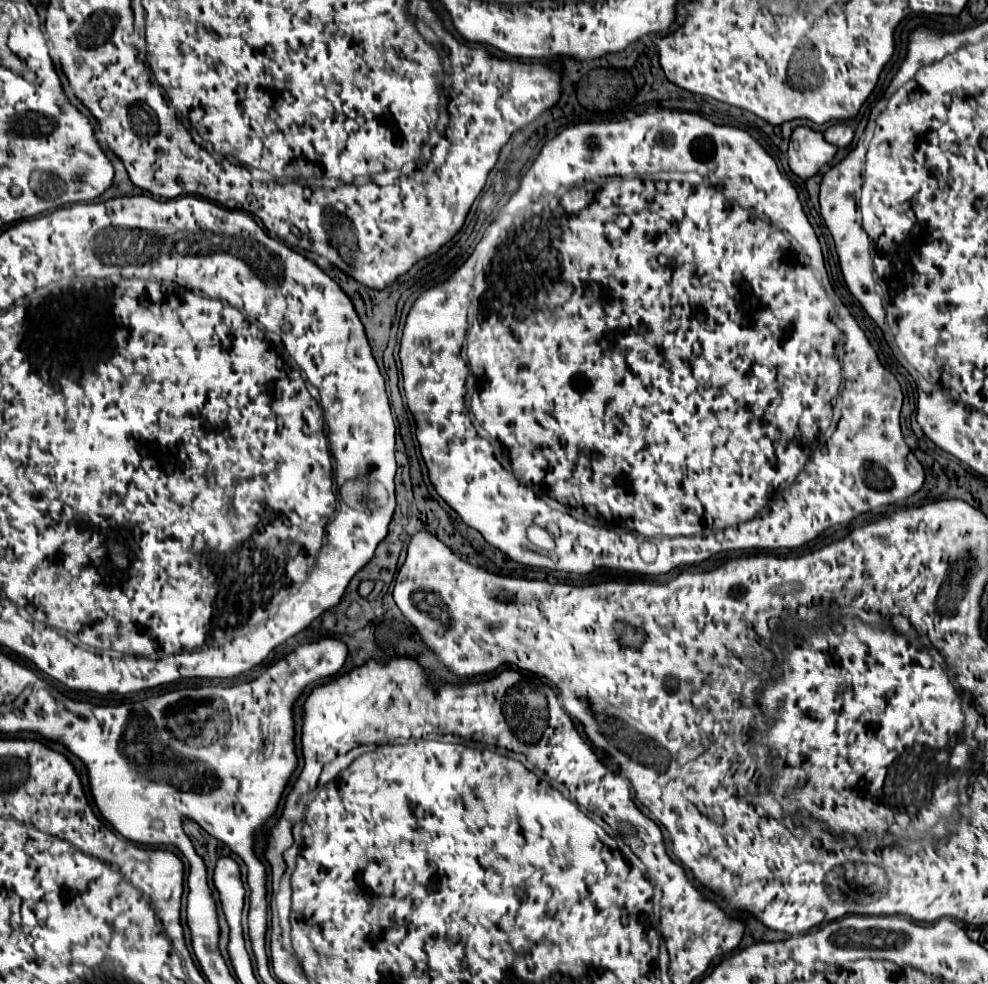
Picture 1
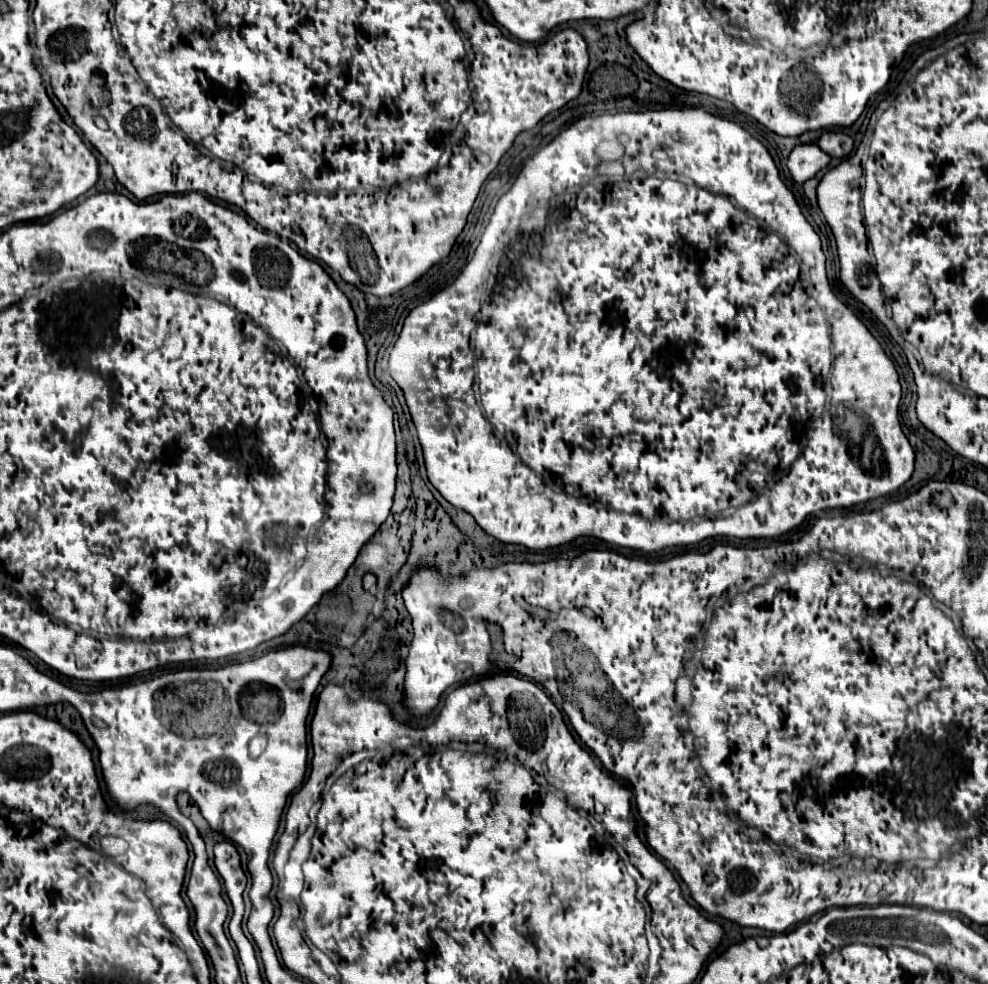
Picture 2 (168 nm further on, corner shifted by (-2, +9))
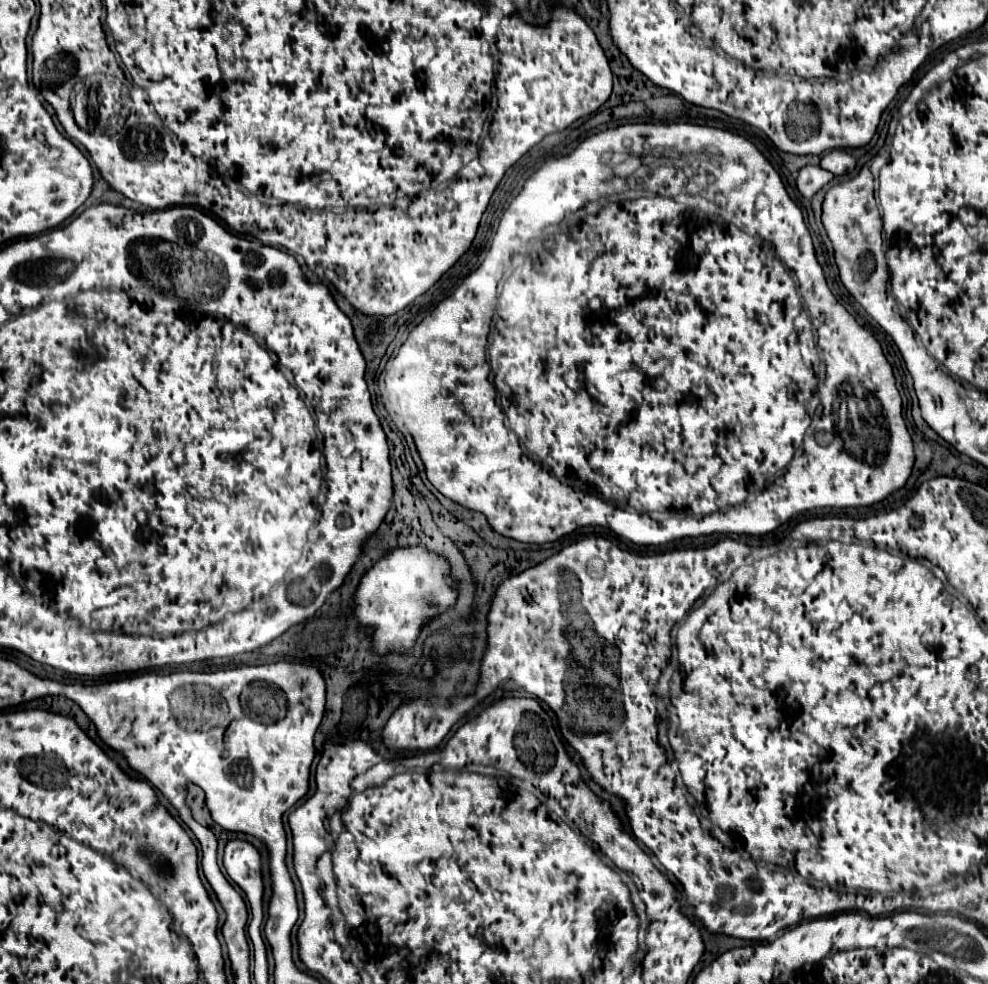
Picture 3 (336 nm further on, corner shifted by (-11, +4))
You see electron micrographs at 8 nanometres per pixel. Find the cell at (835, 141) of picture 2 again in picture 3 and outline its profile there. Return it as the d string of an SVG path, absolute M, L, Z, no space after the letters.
M830 151L820 161L820 167L832 171L834 175L842 175L846 171L852 171L854 165L856 165L856 159L848 151Z

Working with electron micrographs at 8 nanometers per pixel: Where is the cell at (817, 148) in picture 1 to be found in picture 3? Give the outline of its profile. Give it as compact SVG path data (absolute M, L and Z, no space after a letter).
M806 165L806 167L802 167L800 171L798 171L798 177L796 177L796 187L798 187L798 191L804 195L804 197L808 197L808 199L812 199L812 195L816 193L816 191L820 191L828 181L832 181L832 173L830 171L824 171L822 167L818 167L818 165Z

